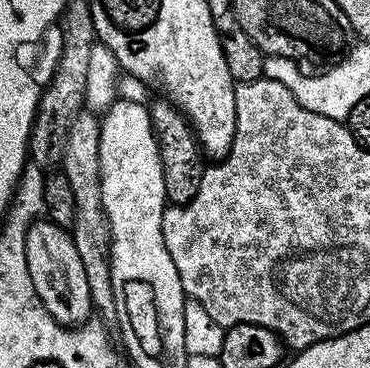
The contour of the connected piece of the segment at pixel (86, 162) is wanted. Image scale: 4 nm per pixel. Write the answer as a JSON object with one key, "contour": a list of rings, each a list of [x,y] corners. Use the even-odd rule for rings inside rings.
{"contour":[[[84,110],[76,118],[76,122],[72,122],[72,130],[68,132],[68,146],[62,155],[60,171],[68,178],[68,183],[72,185],[72,194],[76,198],[76,218],[72,235],[77,253],[84,262],[84,272],[88,276],[93,307],[98,312],[100,310],[107,314],[113,313],[110,227],[106,221],[100,194],[100,120],[93,111]]]}

